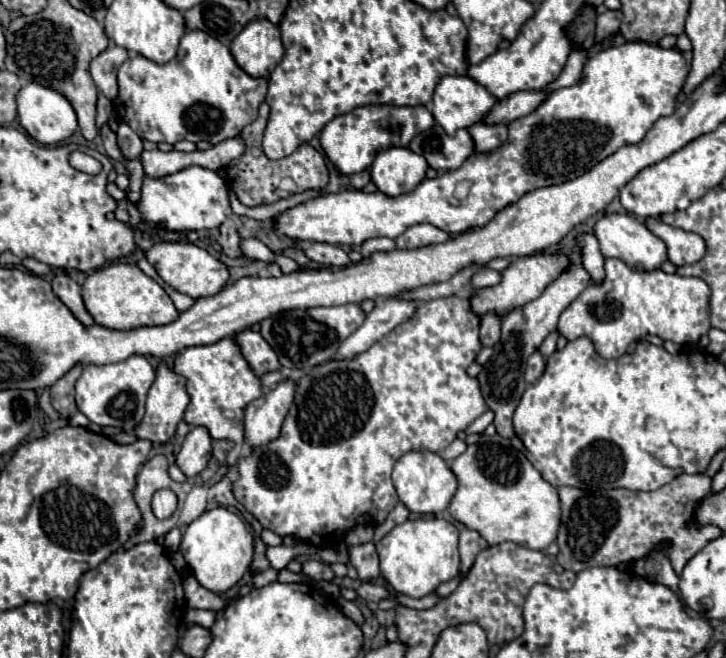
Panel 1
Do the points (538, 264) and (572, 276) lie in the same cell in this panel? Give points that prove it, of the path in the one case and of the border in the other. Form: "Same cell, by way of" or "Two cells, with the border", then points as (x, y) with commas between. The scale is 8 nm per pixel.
Two cells, with the border (528, 303), (538, 298), (546, 289), (546, 286), (553, 282), (560, 275), (560, 272), (566, 269), (568, 257), (565, 254)

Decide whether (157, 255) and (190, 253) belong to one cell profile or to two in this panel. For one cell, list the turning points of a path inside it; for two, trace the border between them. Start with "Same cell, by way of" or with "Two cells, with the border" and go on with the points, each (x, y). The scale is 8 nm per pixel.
Same cell, by way of (157, 254)

